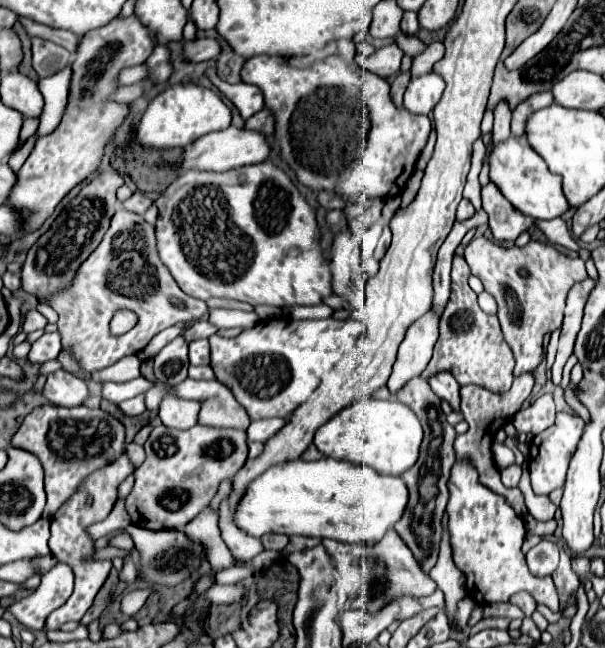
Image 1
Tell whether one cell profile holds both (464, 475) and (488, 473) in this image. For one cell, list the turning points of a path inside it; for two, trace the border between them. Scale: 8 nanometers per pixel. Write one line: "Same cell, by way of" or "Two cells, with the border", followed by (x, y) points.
Two cells, with the border (456, 462), (468, 462), (468, 464), (471, 464), (472, 468), (475, 468), (478, 473), (480, 484), (505, 497), (509, 505), (524, 518)

